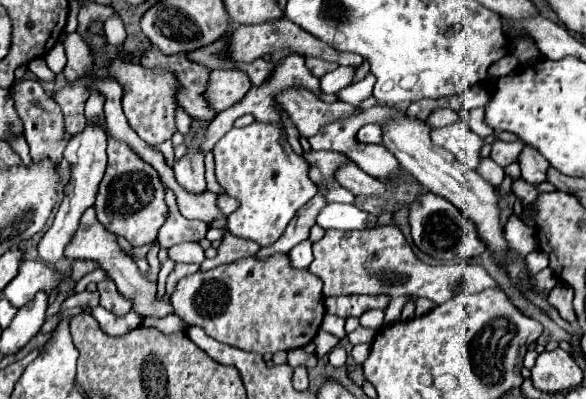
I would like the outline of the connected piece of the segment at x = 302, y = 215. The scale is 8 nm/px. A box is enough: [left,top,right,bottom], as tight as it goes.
[257,192,327,260]

